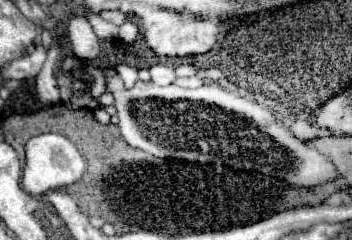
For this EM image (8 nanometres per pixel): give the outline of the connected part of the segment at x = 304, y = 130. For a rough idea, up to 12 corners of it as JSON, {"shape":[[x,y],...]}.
{"shape":[[311,120],[291,122],[293,134],[313,140],[331,130],[311,124]]}

